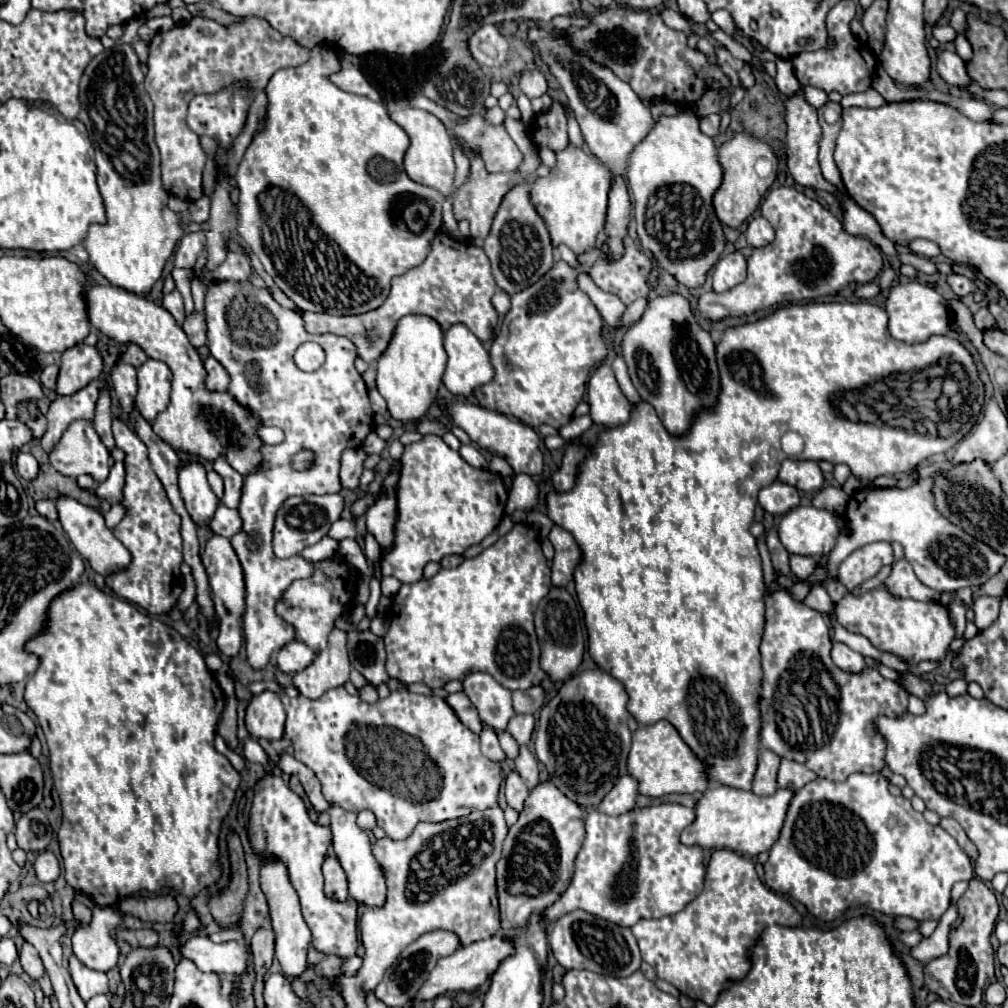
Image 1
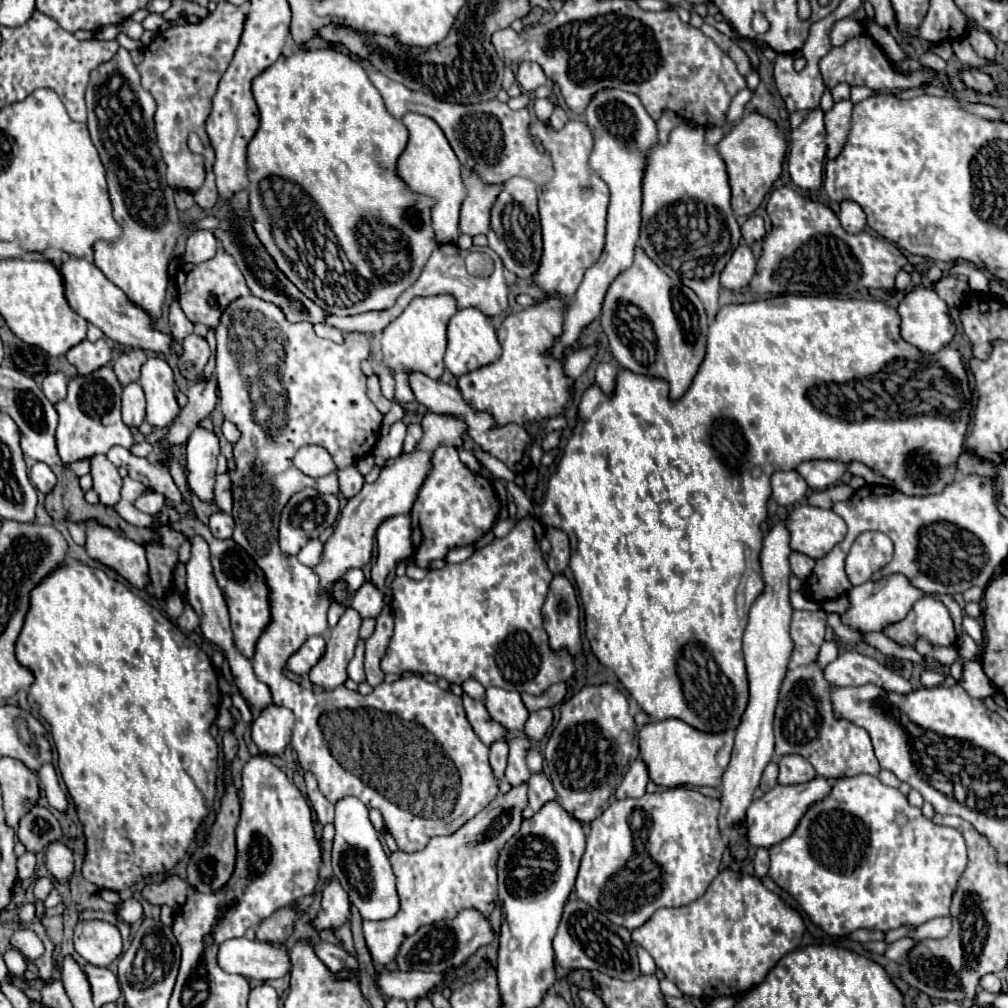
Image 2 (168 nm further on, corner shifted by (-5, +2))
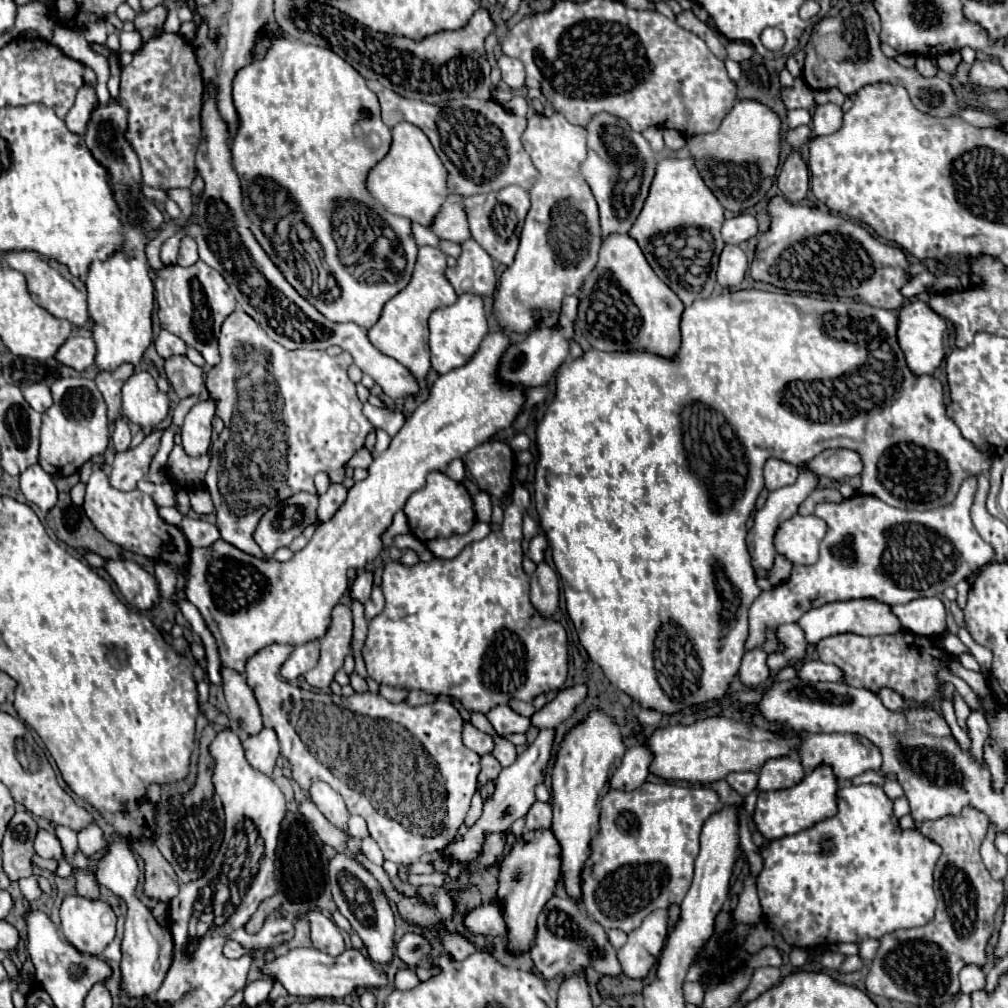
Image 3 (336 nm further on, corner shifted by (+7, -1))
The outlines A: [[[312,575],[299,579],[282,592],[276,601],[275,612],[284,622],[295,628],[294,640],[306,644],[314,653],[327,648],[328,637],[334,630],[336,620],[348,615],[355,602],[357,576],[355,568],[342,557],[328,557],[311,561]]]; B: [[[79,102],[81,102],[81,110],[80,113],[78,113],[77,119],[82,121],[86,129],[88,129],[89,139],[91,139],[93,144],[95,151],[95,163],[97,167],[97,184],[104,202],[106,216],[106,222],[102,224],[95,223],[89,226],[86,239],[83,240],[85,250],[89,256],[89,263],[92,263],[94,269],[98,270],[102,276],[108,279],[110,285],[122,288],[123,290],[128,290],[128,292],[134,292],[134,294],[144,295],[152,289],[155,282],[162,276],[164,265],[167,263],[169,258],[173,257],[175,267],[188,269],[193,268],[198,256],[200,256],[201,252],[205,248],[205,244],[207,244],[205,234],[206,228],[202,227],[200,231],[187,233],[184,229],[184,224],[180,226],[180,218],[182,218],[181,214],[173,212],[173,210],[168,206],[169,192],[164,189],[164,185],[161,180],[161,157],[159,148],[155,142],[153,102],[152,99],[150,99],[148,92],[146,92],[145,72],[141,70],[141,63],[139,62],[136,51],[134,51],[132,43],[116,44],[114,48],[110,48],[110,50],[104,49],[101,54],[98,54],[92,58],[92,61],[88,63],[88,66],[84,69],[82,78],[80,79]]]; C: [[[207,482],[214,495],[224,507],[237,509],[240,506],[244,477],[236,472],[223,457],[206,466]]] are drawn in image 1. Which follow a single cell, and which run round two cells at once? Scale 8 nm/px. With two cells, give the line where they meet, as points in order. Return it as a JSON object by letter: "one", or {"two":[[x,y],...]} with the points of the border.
{"A":"one","B":{"two":[[185,231],[174,249],[173,256]]},"C":{"two":[[211,465],[222,481],[220,501]]}}

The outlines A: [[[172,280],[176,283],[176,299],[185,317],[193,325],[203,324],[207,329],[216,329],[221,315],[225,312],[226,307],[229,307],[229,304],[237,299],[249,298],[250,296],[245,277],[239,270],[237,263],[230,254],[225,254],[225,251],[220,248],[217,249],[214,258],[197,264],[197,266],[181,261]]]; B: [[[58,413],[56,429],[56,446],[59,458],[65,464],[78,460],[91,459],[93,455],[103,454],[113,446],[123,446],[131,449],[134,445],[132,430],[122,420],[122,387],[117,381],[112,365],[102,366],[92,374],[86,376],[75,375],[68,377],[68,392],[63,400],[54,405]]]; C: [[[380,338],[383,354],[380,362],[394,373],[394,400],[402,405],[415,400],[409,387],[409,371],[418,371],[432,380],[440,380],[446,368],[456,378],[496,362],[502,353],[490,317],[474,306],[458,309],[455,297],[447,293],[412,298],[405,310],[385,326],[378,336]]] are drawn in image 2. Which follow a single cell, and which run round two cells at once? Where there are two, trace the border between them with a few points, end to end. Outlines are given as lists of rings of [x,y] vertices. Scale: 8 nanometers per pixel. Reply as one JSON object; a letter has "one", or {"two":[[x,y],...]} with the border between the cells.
{"A":"one","B":"one","C":{"two":[[457,308],[446,323],[446,345],[443,355],[445,367]]}}

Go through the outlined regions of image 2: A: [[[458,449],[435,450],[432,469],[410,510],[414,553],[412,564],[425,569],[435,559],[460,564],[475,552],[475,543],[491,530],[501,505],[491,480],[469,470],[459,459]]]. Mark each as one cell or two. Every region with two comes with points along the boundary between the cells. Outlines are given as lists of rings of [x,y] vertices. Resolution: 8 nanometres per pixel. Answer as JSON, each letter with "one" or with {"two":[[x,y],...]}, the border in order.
{"A":{"two":[[474,543],[456,546],[441,558]]}}

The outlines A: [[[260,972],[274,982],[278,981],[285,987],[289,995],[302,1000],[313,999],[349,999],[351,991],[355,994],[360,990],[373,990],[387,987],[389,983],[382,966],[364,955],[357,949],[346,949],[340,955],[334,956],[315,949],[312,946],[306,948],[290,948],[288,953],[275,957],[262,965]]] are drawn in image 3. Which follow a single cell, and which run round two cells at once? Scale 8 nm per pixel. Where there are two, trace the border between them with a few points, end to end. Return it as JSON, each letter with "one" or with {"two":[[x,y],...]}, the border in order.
{"A":"one"}

